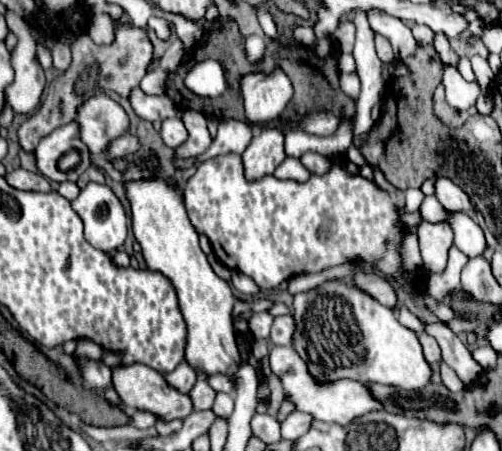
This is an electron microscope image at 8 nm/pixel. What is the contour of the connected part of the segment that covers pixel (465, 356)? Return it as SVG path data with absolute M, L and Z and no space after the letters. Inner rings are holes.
M437 321L437 323L423 323L425 333L433 335L439 341L439 347L443 351L443 361L457 373L457 377L469 385L473 383L483 367L473 359L471 351L459 341L459 337L447 327L447 323Z

